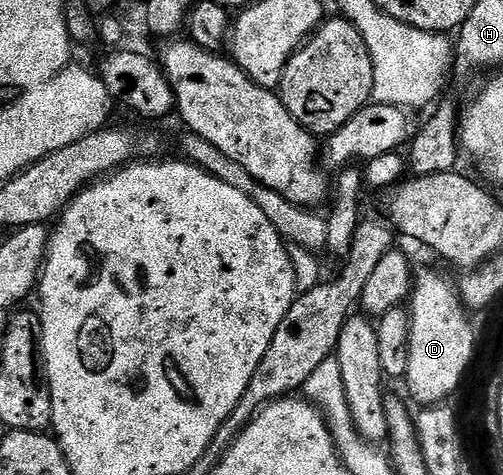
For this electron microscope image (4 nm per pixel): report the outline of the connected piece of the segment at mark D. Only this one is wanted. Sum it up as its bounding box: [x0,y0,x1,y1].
[406,269,472,407]

